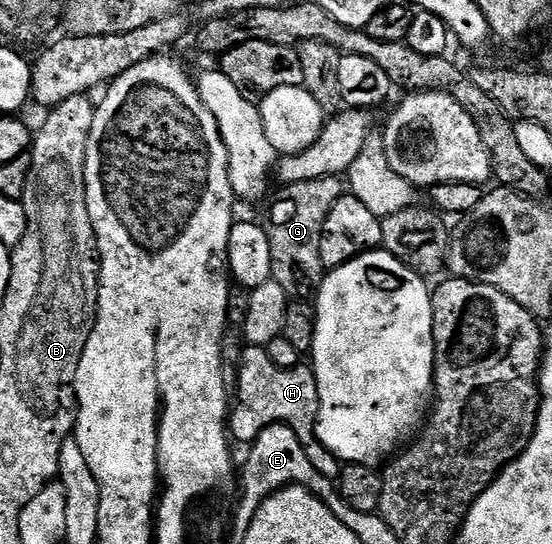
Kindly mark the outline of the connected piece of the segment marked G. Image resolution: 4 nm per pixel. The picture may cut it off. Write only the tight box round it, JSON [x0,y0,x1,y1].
[264,177,344,299]

